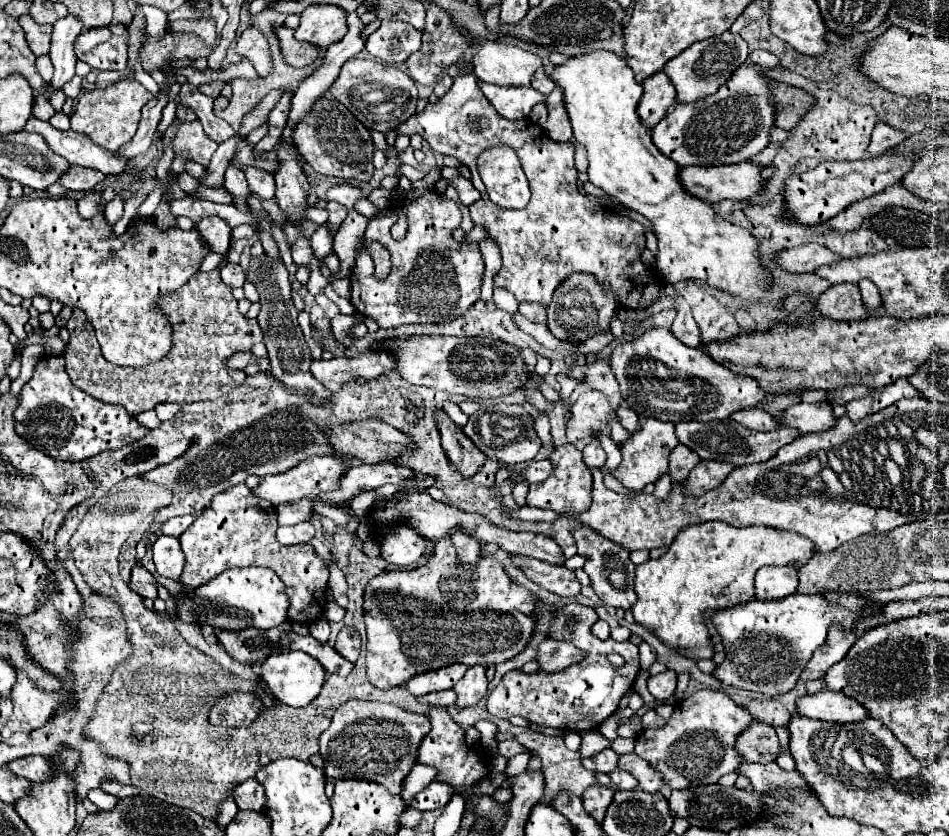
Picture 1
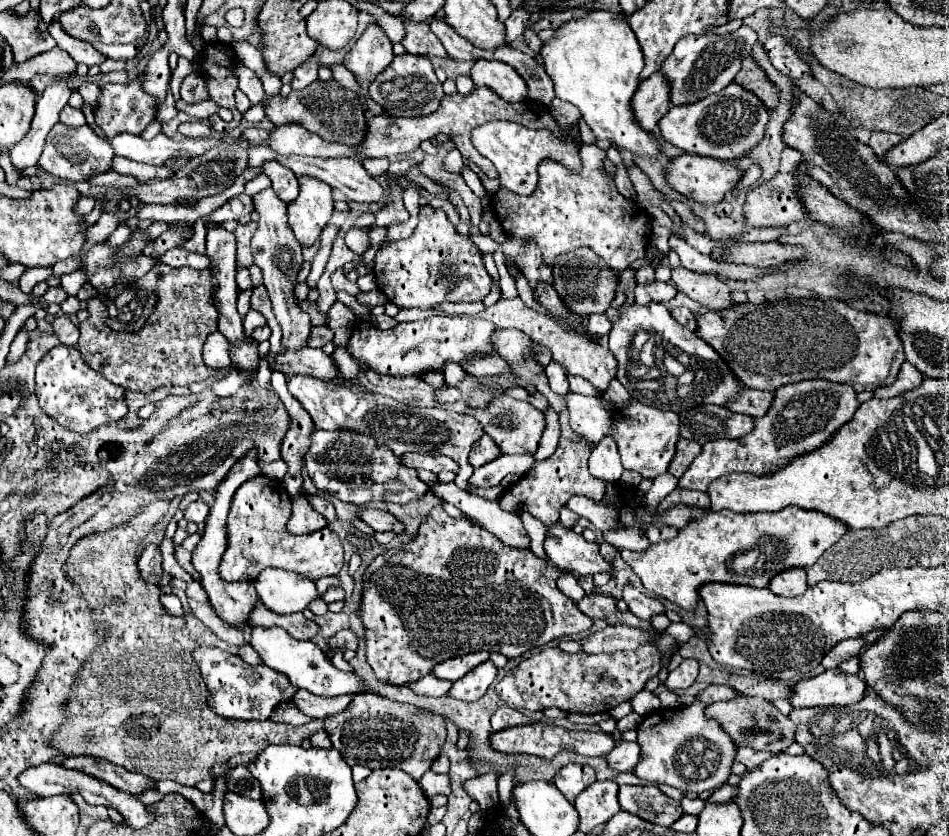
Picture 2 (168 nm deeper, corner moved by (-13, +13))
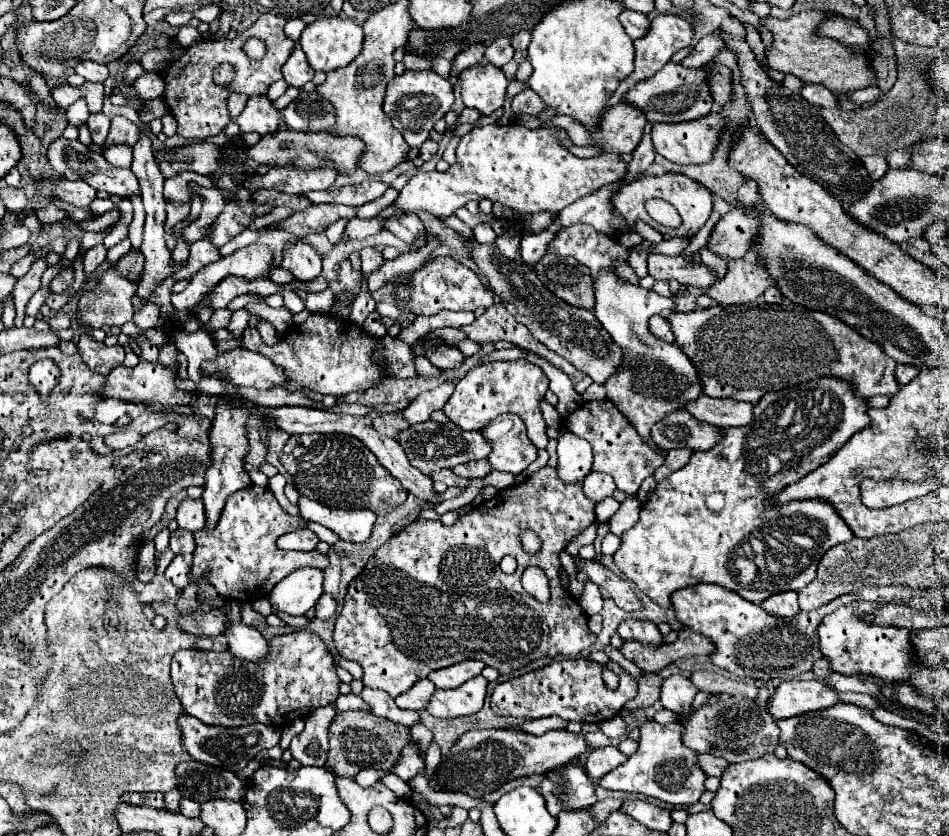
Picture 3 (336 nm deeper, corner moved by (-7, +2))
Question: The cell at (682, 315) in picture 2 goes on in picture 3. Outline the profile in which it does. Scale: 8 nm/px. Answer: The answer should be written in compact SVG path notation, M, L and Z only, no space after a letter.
M654 315L652 319L650 319L650 331L656 335L656 337L660 337L662 341L668 341L668 343L674 343L674 335L672 335L672 327L670 327L670 323L668 323L668 319L666 317L662 317L662 315Z

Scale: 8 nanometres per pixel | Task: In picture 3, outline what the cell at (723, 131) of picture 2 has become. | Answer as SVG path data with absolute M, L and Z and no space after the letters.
M708 113L700 119L688 123L656 123L652 127L652 141L656 153L666 157L672 163L680 165L702 165L714 159L714 151L718 149L722 129L726 127L726 117L720 113Z

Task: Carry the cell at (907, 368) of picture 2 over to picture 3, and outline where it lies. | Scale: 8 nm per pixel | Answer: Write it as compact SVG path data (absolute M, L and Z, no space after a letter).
M898 365L898 367L896 367L896 381L898 381L898 385L906 385L906 383L910 383L918 373L920 373L918 367Z

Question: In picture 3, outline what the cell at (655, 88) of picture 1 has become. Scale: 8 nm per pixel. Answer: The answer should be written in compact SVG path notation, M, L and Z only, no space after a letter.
M618 103L610 107L594 133L594 141L610 153L632 153L642 139L642 131L648 119L630 103Z

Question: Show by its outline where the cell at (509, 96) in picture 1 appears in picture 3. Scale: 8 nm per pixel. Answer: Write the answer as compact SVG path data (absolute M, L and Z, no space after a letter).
M474 65L460 73L462 99L466 107L472 107L484 115L492 115L506 103L508 79L502 69L488 65Z

